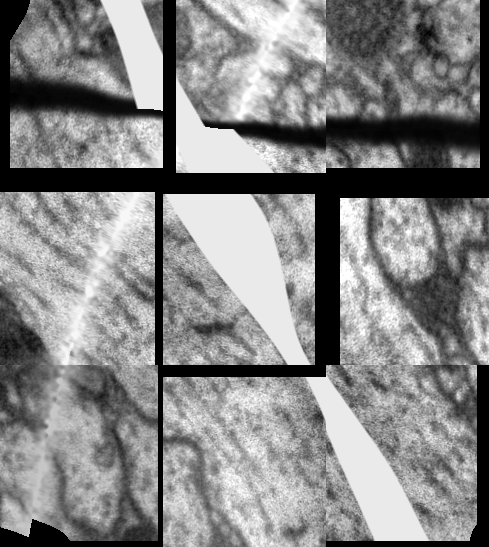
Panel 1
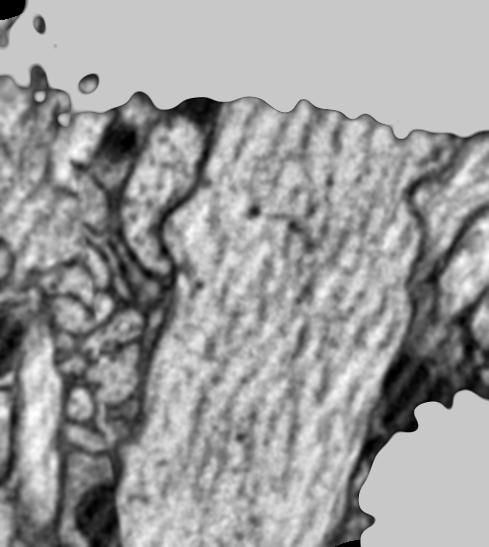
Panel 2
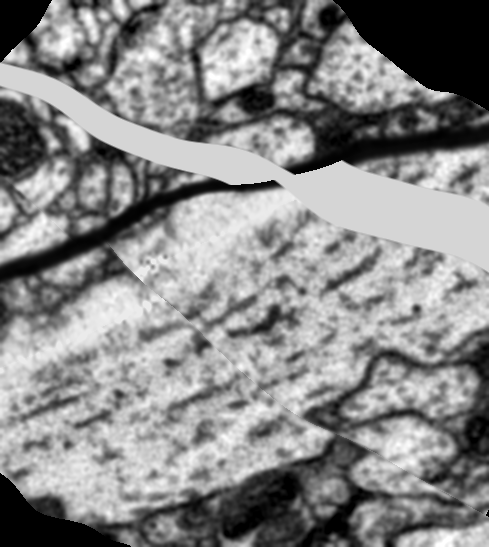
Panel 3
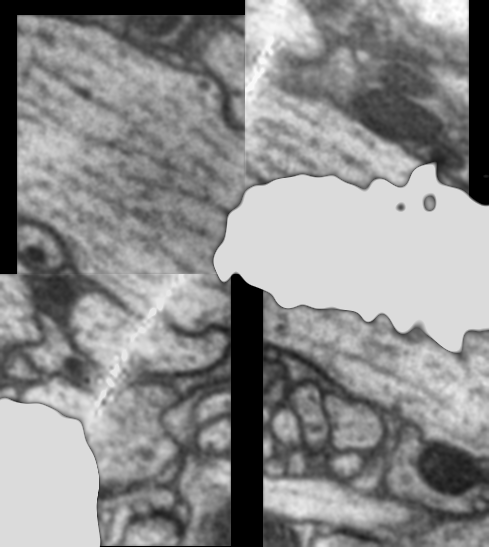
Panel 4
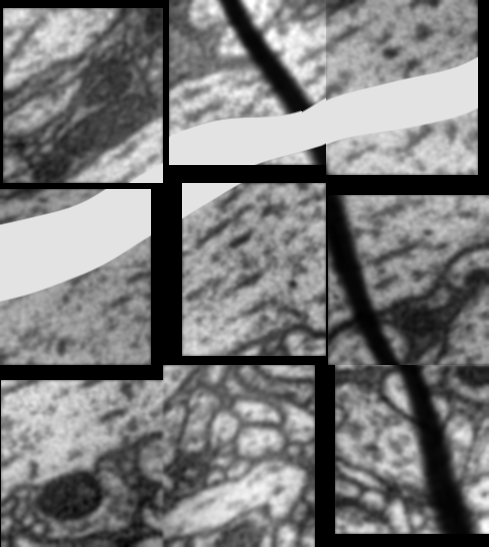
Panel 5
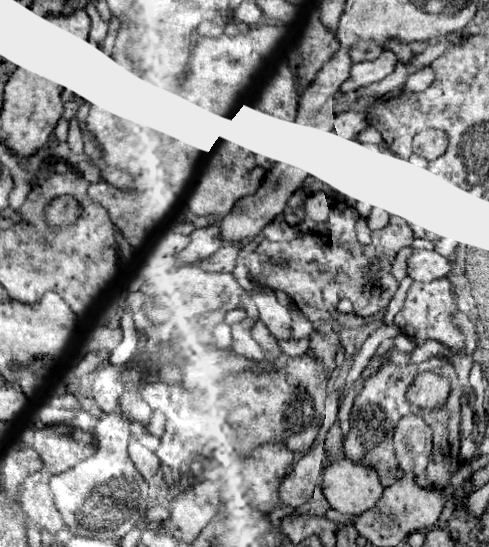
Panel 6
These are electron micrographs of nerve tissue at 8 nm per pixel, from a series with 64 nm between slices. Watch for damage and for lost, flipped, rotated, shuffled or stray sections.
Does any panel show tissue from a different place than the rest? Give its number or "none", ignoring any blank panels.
6

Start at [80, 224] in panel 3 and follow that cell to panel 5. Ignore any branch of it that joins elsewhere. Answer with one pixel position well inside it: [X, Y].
[223, 429]

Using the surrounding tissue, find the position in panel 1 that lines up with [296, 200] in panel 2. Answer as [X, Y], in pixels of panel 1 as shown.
[241, 344]

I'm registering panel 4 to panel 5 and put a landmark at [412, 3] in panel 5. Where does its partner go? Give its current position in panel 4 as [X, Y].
[66, 43]

